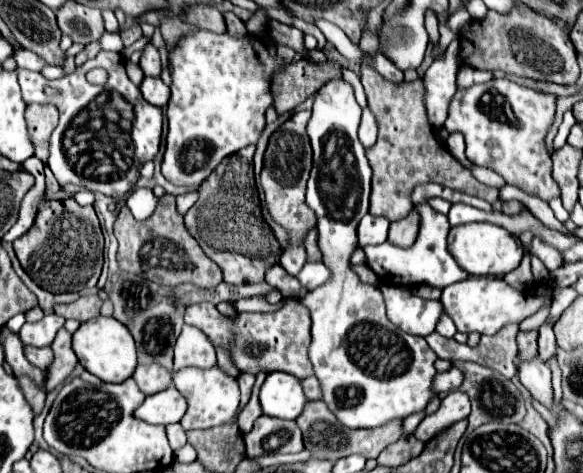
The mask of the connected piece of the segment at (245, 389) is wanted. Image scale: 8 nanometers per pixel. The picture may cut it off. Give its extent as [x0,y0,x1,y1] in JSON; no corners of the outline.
[236,373,254,411]

